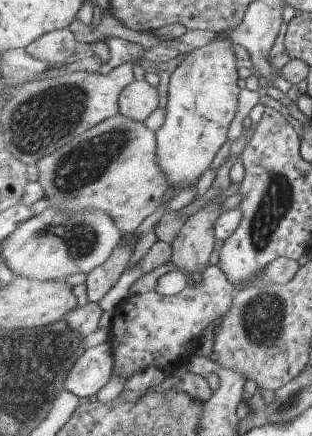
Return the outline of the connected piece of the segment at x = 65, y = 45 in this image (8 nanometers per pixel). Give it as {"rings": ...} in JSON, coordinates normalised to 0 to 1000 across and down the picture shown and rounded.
{"rings":[[[192,67],[122,89],[87,117],[103,131],[147,135],[186,154],[237,138],[250,108],[250,85],[224,67]]]}

